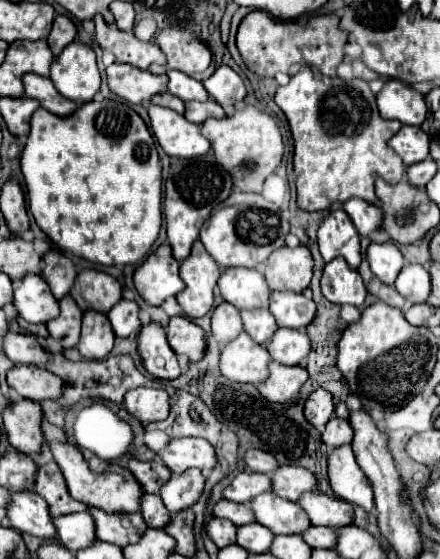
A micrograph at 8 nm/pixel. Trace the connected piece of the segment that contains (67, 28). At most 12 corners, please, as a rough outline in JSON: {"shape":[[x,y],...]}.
{"shape":[[56,16],[48,44],[58,56],[76,38],[68,16]]}

